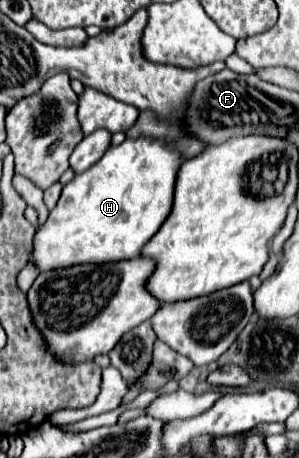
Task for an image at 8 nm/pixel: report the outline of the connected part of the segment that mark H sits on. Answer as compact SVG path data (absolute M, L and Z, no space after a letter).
M139 137L109 147L103 159L99 159L87 171L75 175L75 179L63 187L57 205L49 211L47 221L39 225L33 237L29 263L33 263L39 271L53 271L83 263L101 265L139 257L145 241L149 241L149 237L157 233L157 229L171 211L175 175L179 167L179 153L167 153L167 149L163 149L163 139Z

